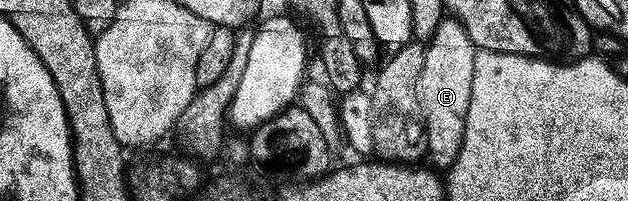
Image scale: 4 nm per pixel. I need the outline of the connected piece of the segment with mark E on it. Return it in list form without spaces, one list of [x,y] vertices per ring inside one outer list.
[[[453,17],[446,18],[427,43],[423,73],[419,77],[419,104],[422,105],[426,125],[429,146],[427,159],[441,173],[448,172],[455,161],[459,161],[463,137],[467,131],[467,117],[471,113],[477,53],[478,50],[473,46],[465,27]]]

